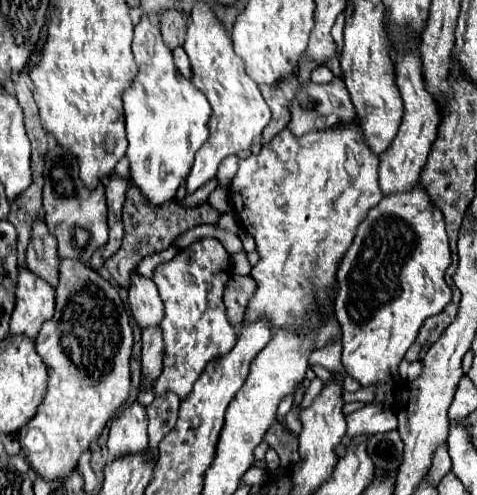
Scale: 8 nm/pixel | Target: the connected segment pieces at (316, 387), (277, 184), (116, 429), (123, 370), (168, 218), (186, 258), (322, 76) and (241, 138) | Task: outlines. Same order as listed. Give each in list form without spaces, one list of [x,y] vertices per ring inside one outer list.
[[[318,377],[310,381],[310,385],[308,385],[308,389],[306,389],[306,395],[304,395],[304,399],[302,399],[302,409],[306,409],[306,407],[314,401],[314,397],[322,391],[322,385],[324,385],[324,383],[322,383],[322,379],[318,379]]]
[[[356,121],[344,123],[344,127],[330,127],[328,131],[312,131],[312,133],[306,133],[302,137],[294,137],[288,129],[284,129],[270,143],[264,143],[260,153],[250,155],[246,159],[240,159],[238,171],[230,181],[230,201],[232,201],[240,221],[244,223],[244,227],[252,233],[252,237],[256,241],[256,251],[260,253],[260,261],[252,269],[252,277],[256,279],[258,287],[256,287],[254,297],[250,299],[250,305],[246,311],[246,321],[254,321],[258,317],[268,317],[272,321],[272,329],[282,327],[282,325],[296,329],[296,325],[300,325],[300,319],[304,319],[304,313],[314,313],[318,303],[324,303],[326,287],[328,287],[328,283],[334,283],[338,261],[344,257],[344,253],[352,245],[352,239],[356,235],[360,221],[366,219],[368,209],[372,209],[380,199],[382,199],[382,193],[380,193],[380,185],[378,185],[378,155],[372,153],[370,147],[364,143],[364,135],[362,135],[360,125]]]
[[[138,401],[128,405],[118,417],[110,421],[110,437],[108,437],[108,449],[110,457],[122,457],[130,453],[140,453],[148,447],[148,435],[146,435],[146,407]]]
[[[60,259],[58,271],[56,311],[36,337],[36,351],[48,369],[46,395],[36,415],[18,431],[18,439],[30,467],[44,479],[60,479],[70,475],[82,451],[92,447],[106,423],[122,409],[130,391],[128,361],[134,345],[130,317],[124,309],[118,289],[110,281],[106,281],[90,265],[80,263],[80,259]]]
[[[128,187],[126,193],[126,203],[124,203],[124,213],[122,213],[122,221],[124,221],[124,239],[122,239],[122,247],[106,259],[104,267],[106,271],[114,277],[114,281],[122,287],[130,285],[130,273],[136,269],[136,265],[142,261],[142,257],[168,249],[170,243],[184,231],[194,229],[196,225],[202,223],[216,223],[220,219],[220,211],[210,207],[208,201],[198,205],[198,207],[182,207],[178,205],[176,199],[172,199],[174,203],[166,203],[164,207],[156,207],[156,211],[152,211],[152,207],[144,207],[144,203],[140,203],[140,191],[136,191],[136,187]]]
[[[206,237],[194,241],[190,247],[180,249],[174,259],[156,267],[152,281],[156,283],[164,301],[164,369],[156,381],[156,397],[174,391],[186,399],[192,385],[202,375],[204,367],[218,355],[226,355],[236,343],[236,331],[228,323],[222,293],[230,279],[230,255],[218,239]]]
[[[318,67],[318,69],[312,71],[310,79],[316,81],[316,83],[330,83],[334,79],[334,73],[328,67]]]
[[[198,1],[190,13],[190,25],[186,33],[184,49],[190,57],[194,69],[194,85],[208,97],[212,105],[212,119],[208,121],[208,143],[196,151],[192,171],[188,175],[188,193],[196,191],[218,171],[218,165],[224,157],[234,155],[236,151],[248,149],[262,129],[268,125],[272,113],[260,93],[258,83],[252,83],[244,71],[244,61],[234,53],[232,37],[226,31],[224,23],[214,15],[212,7]]]

